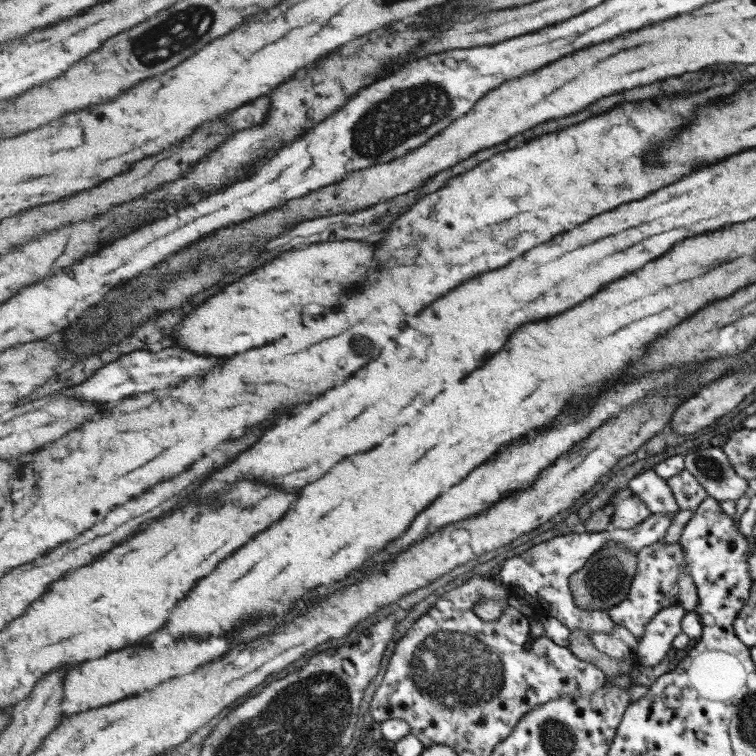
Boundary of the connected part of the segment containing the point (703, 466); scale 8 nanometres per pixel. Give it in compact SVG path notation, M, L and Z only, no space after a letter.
M707 448L685 454L686 470L689 470L714 500L735 503L747 490L747 480L741 479L729 466L720 448Z

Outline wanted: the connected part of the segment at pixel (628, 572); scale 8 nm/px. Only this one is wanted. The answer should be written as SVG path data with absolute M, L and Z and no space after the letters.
M619 543L605 545L593 555L575 575L573 575L573 594L577 596L577 605L582 609L609 610L618 606L629 596L633 582L639 573L638 552Z

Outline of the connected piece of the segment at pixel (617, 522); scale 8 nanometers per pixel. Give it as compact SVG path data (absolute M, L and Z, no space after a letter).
M631 488L615 494L611 505L614 507L612 513L614 528L627 528L627 530L635 528L652 515L647 504Z

